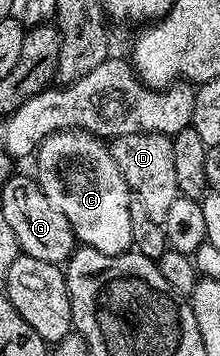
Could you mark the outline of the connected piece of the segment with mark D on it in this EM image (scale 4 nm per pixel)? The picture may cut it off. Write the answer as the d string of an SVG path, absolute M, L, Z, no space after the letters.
M155 132L115 136L108 144L110 154L116 162L116 166L120 168L120 174L124 176L124 182L129 186L131 193L136 197L136 202L140 206L144 206L144 210L148 214L148 218L152 218L152 222L161 225L168 214L168 206L170 206L174 199L180 194L176 186L176 170L172 163L173 145L174 141L171 137L165 136L164 134L156 134Z

